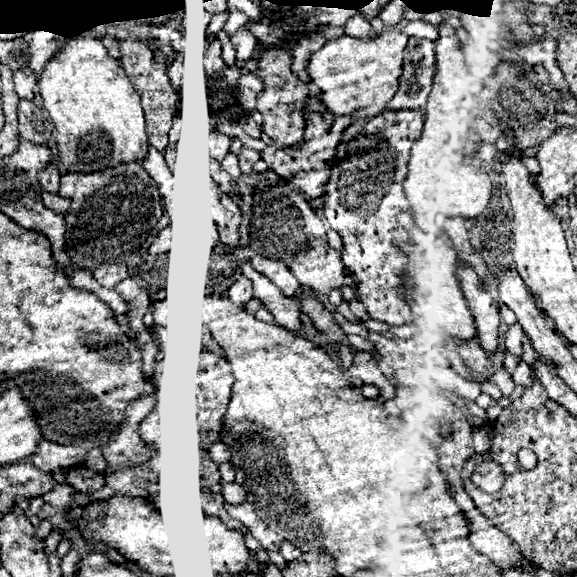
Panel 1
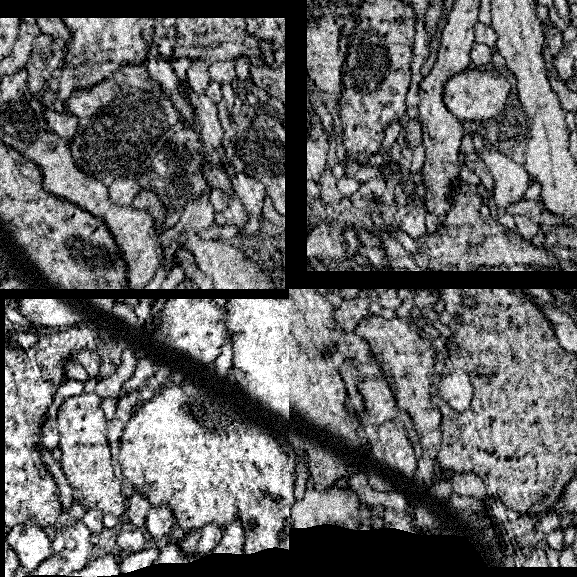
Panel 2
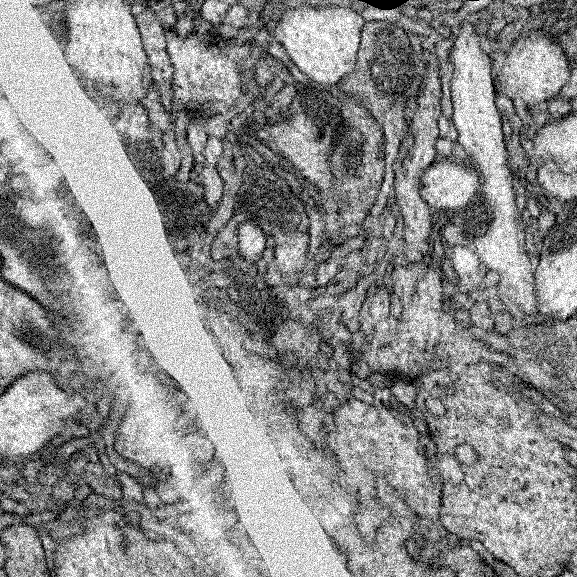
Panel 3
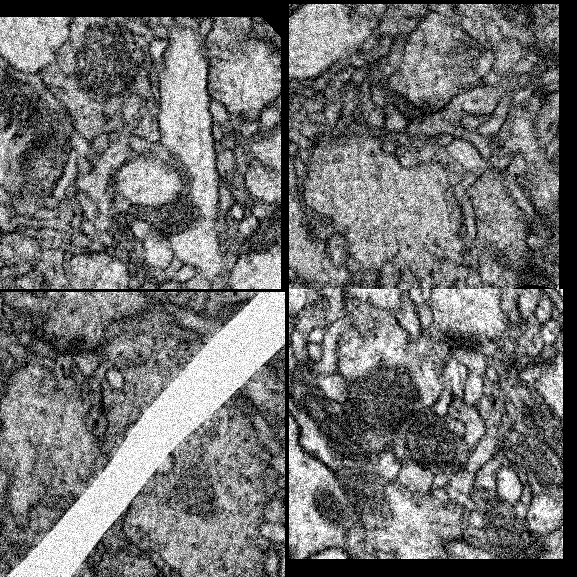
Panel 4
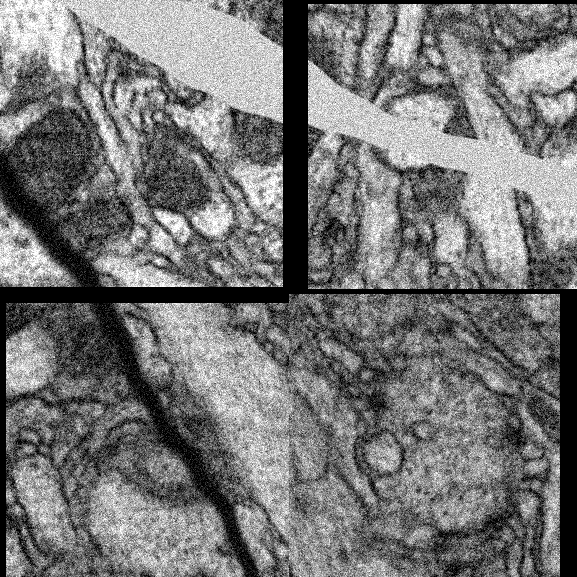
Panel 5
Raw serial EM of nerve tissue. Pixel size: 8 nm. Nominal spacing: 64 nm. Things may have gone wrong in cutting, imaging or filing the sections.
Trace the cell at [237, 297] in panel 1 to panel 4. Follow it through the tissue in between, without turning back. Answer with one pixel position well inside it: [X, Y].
[486, 478]

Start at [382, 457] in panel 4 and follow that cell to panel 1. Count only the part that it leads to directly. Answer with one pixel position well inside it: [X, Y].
[109, 275]

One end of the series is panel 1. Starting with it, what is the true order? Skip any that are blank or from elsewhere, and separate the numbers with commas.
1, 5, 2, 3, 4

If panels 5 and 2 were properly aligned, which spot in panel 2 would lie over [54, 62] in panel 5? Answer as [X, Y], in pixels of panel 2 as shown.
[121, 48]

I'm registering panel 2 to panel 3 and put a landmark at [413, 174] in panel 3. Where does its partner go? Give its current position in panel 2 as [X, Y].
[441, 83]

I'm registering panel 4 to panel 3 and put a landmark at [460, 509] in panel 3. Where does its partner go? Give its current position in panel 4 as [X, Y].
[144, 519]

